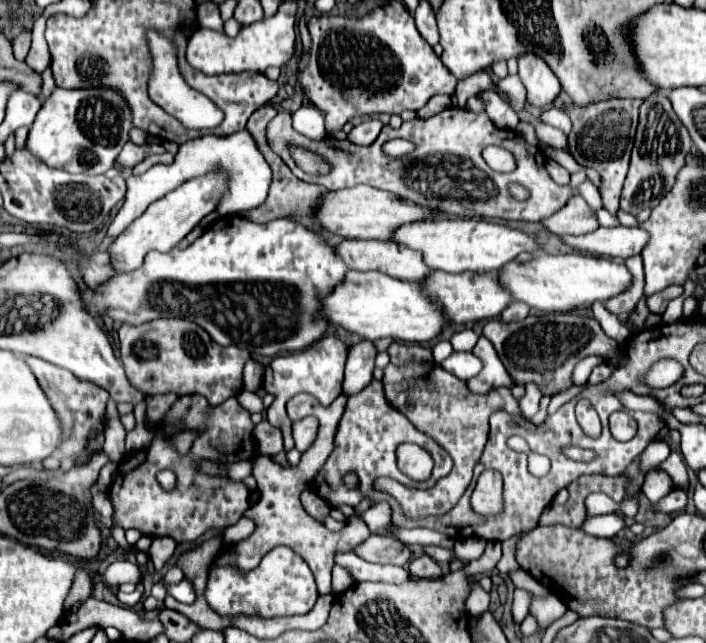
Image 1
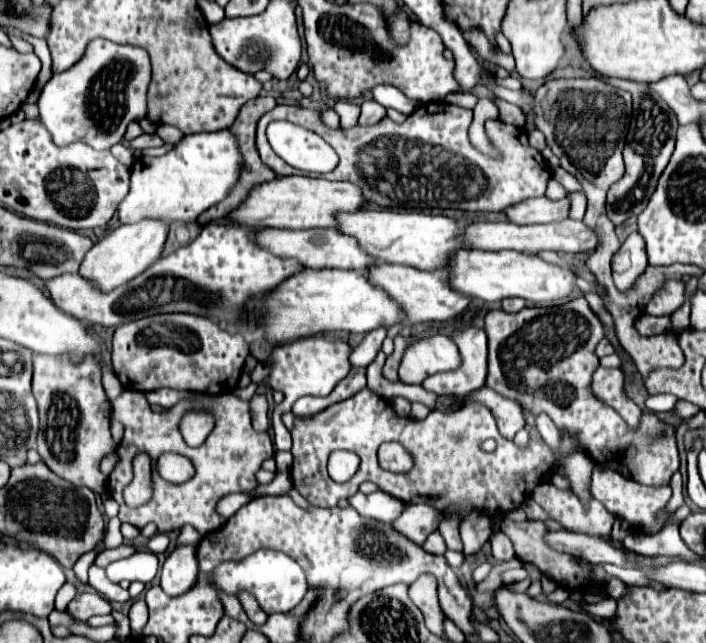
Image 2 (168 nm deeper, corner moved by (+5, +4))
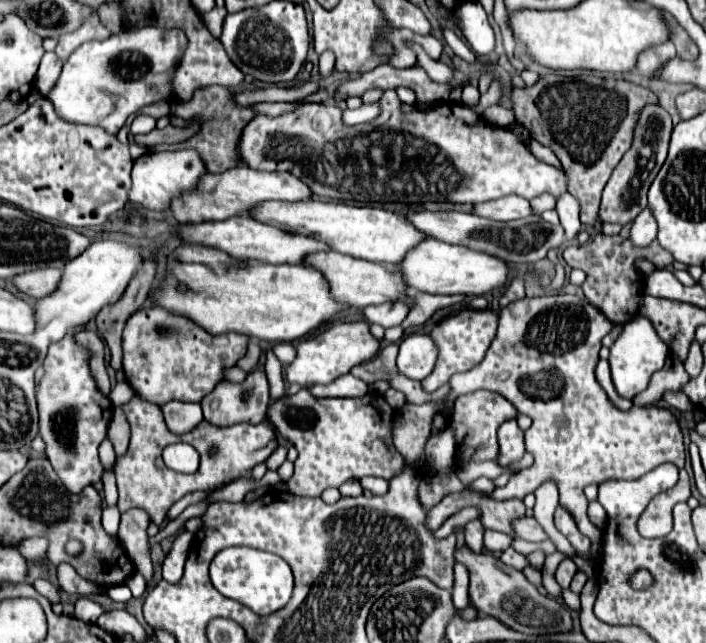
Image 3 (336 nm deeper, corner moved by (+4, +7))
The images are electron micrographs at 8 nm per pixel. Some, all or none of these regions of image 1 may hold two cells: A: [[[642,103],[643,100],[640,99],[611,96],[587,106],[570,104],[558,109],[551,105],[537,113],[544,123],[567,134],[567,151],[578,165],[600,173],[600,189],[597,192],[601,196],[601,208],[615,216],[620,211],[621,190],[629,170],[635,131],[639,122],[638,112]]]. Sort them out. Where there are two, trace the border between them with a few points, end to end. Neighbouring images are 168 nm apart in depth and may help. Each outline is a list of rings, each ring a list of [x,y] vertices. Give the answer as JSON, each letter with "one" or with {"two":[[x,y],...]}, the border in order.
{"A":{"two":[[560,110],[571,122],[571,127],[567,134]]}}

